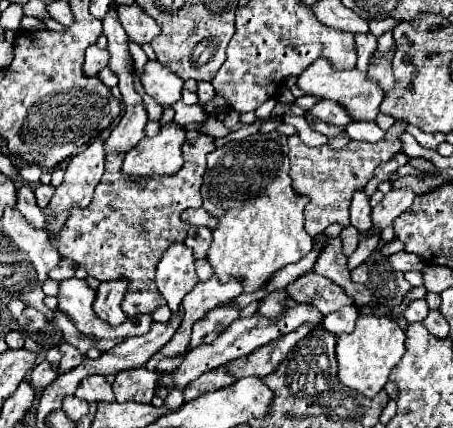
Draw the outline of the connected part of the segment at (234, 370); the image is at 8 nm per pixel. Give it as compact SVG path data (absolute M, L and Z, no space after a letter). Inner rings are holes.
M298 328L296 332L290 332L288 336L280 336L280 340L272 340L272 344L266 344L264 348L256 348L256 352L248 354L244 358L228 362L224 368L234 378L246 378L246 376L264 378L280 366L280 362L284 360L288 350L300 338L304 338L308 332L310 332L310 328Z

